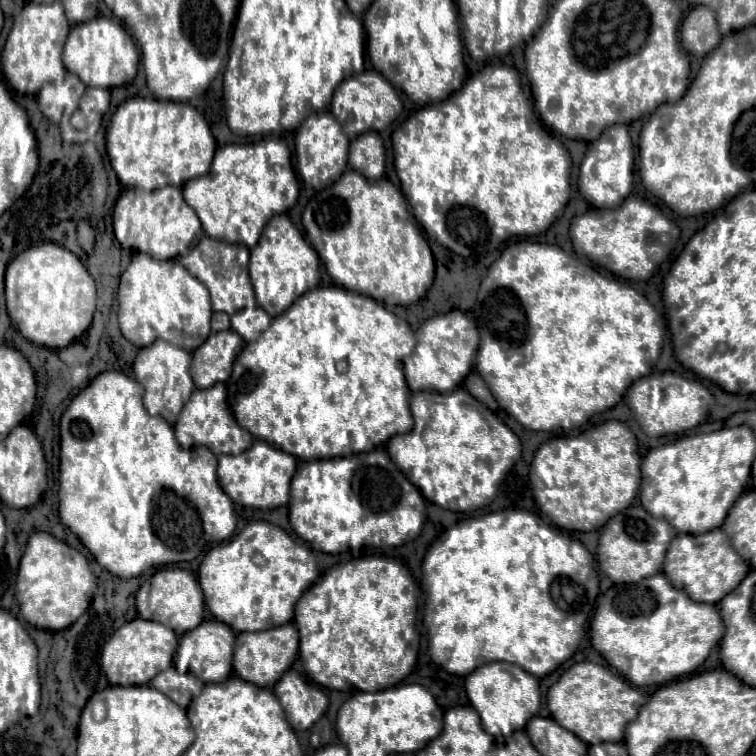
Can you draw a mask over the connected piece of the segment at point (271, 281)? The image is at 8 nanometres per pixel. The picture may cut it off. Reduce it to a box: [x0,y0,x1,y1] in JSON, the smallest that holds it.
[249,214,319,316]

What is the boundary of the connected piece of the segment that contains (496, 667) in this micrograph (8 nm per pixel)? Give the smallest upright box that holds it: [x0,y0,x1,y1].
[465,662,541,736]

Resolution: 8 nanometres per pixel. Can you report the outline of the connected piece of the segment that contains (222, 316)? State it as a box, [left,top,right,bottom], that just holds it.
[211,312,229,332]

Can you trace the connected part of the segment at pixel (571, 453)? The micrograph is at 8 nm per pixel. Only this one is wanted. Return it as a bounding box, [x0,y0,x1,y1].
[529,422,639,532]

